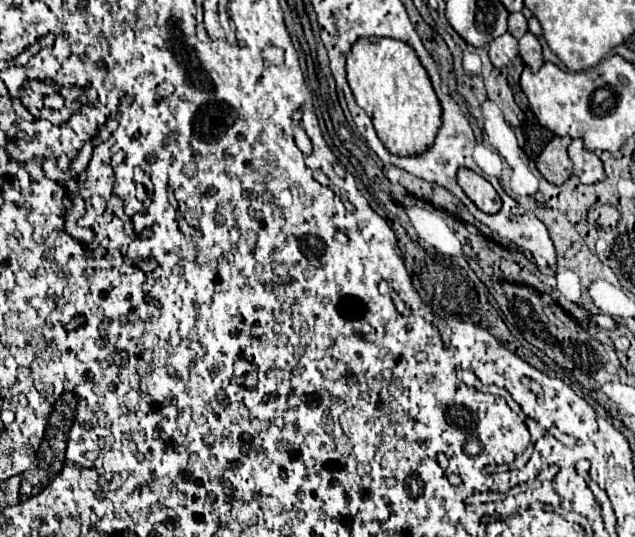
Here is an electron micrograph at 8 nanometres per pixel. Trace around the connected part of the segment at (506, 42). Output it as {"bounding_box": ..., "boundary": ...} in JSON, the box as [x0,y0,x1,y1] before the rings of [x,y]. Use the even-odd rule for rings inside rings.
{"bounding_box":[489,33,519,67],"boundary":[[[505,33],[489,43],[489,59],[495,67],[509,65],[517,55],[519,55],[517,39],[511,37],[511,33]]]}

